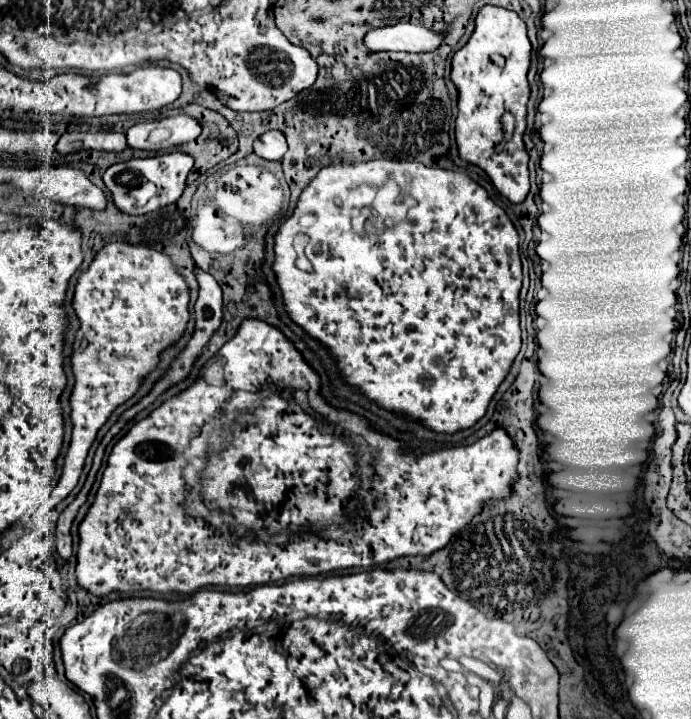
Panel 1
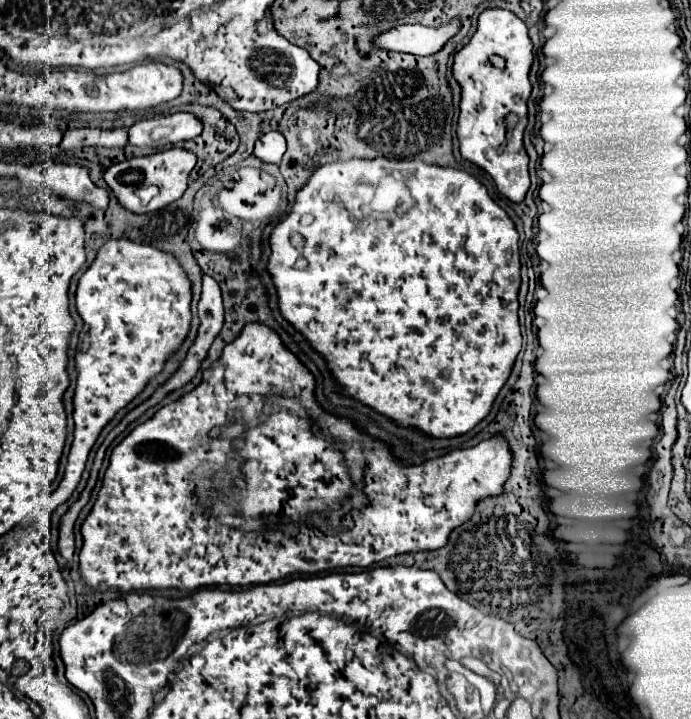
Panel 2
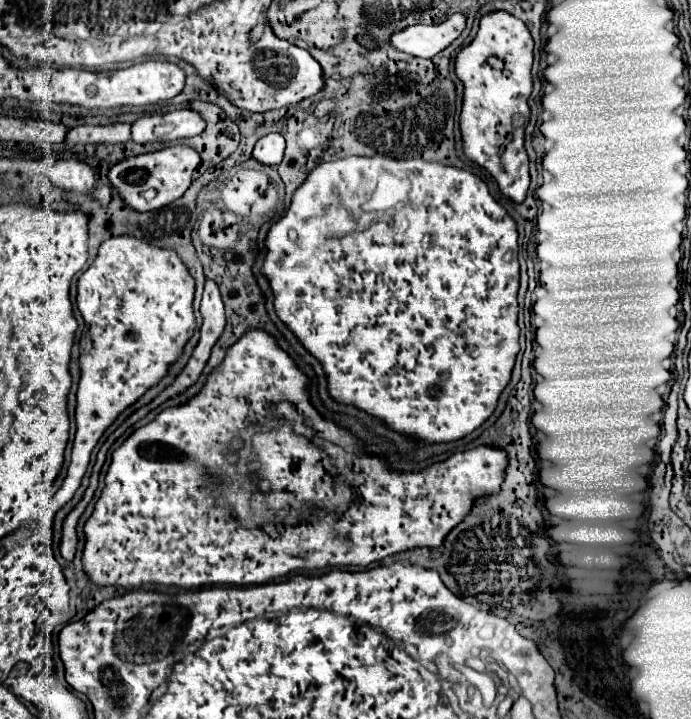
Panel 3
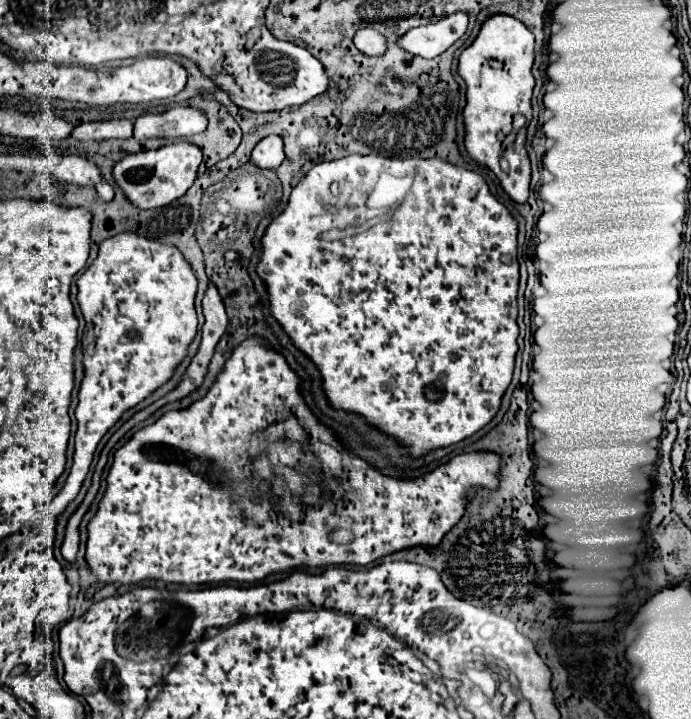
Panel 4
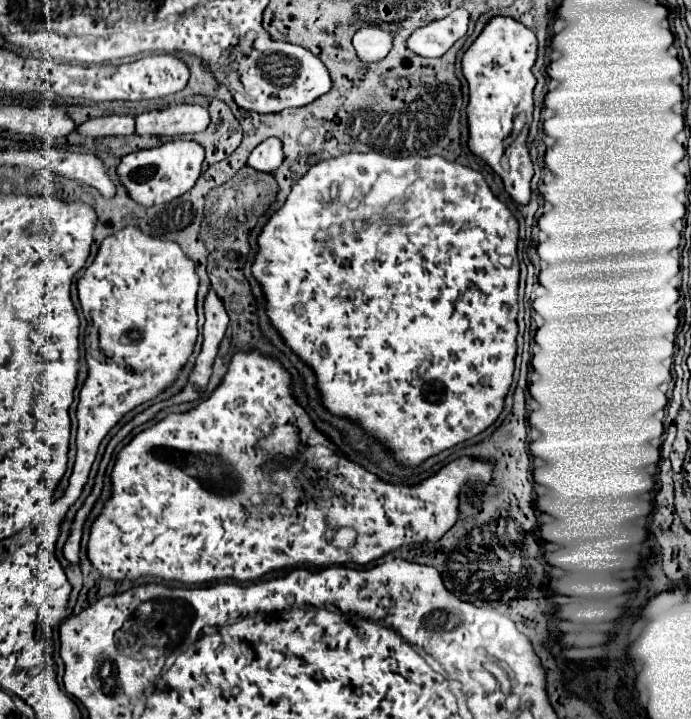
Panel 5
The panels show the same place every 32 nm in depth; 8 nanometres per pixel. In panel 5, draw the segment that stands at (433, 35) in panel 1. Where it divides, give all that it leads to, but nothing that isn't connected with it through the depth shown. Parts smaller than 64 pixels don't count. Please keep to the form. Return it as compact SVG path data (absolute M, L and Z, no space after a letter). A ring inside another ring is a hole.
M458 8L442 20L434 20L424 28L418 28L408 38L408 48L426 58L440 58L456 40L468 32L468 12Z

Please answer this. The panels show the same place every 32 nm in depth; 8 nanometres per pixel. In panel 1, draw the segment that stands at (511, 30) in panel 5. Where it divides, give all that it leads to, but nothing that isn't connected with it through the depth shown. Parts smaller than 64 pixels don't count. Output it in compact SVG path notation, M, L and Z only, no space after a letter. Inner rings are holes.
M484 6L478 16L476 16L476 30L470 36L468 44L460 48L454 58L452 58L452 82L458 86L458 118L456 118L456 142L458 142L458 152L460 158L480 166L494 182L498 192L506 196L510 202L518 204L524 202L528 190L530 190L530 180L528 180L528 152L522 142L522 134L526 128L526 102L530 96L530 84L526 80L528 68L530 68L530 56L532 56L532 46L526 36L526 24L522 18L506 8L498 6ZM498 54L504 58L504 64L492 60L492 56ZM512 112L516 116L516 128L514 128L514 138L512 142L506 142L502 152L496 152L494 148L504 140L504 128L502 128L502 114Z

